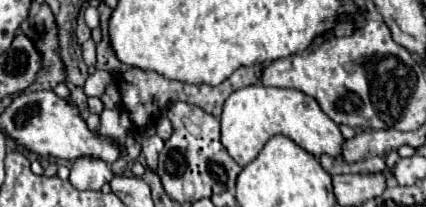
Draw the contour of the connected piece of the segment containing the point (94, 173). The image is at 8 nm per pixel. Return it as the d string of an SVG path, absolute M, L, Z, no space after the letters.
M76 159L70 167L70 183L76 189L102 189L114 173L100 159Z

